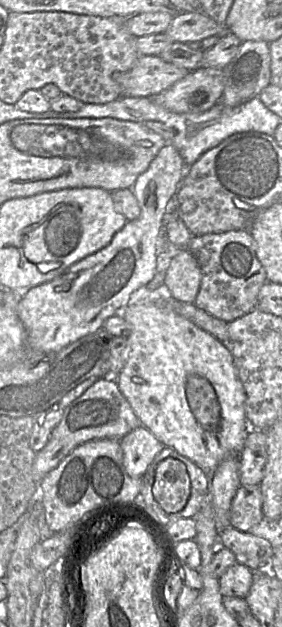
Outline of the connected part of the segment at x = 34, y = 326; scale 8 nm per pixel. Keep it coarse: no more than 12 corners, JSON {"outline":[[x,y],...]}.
{"outline":[[167,143],[103,249],[19,296],[28,355],[96,332],[152,280],[185,173]]}

